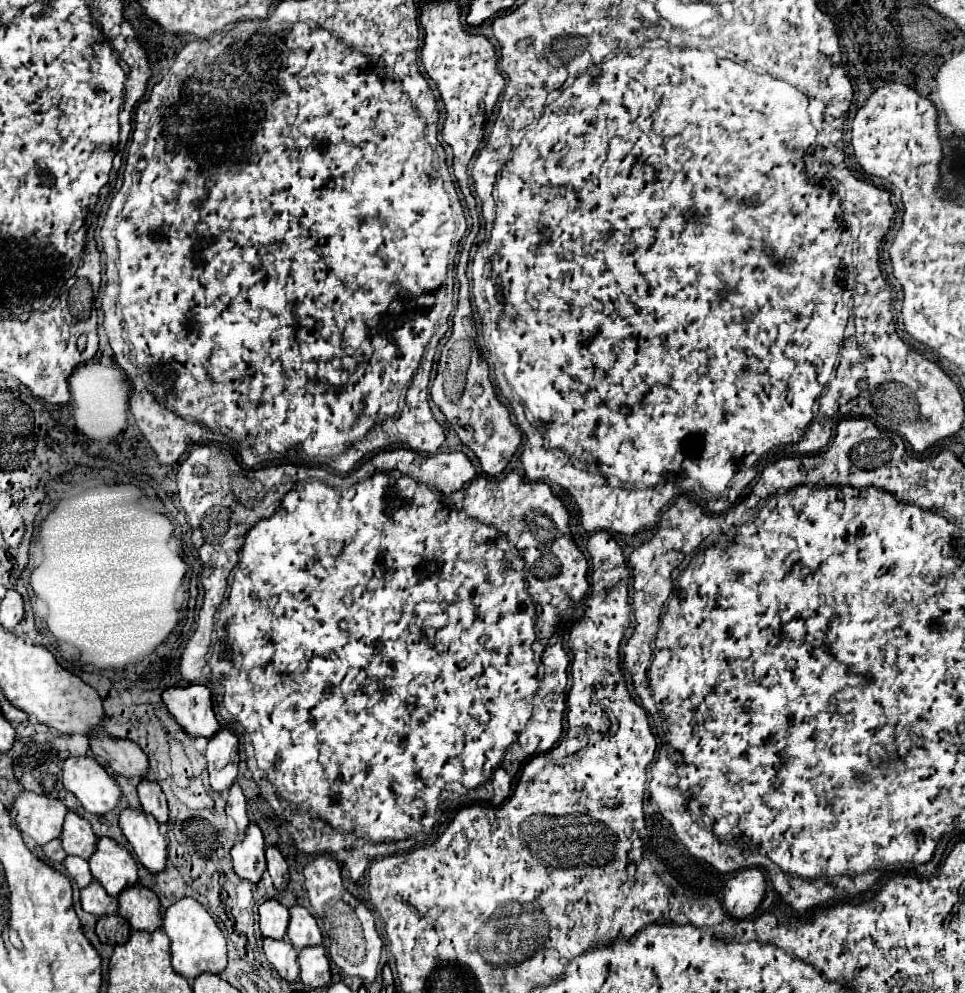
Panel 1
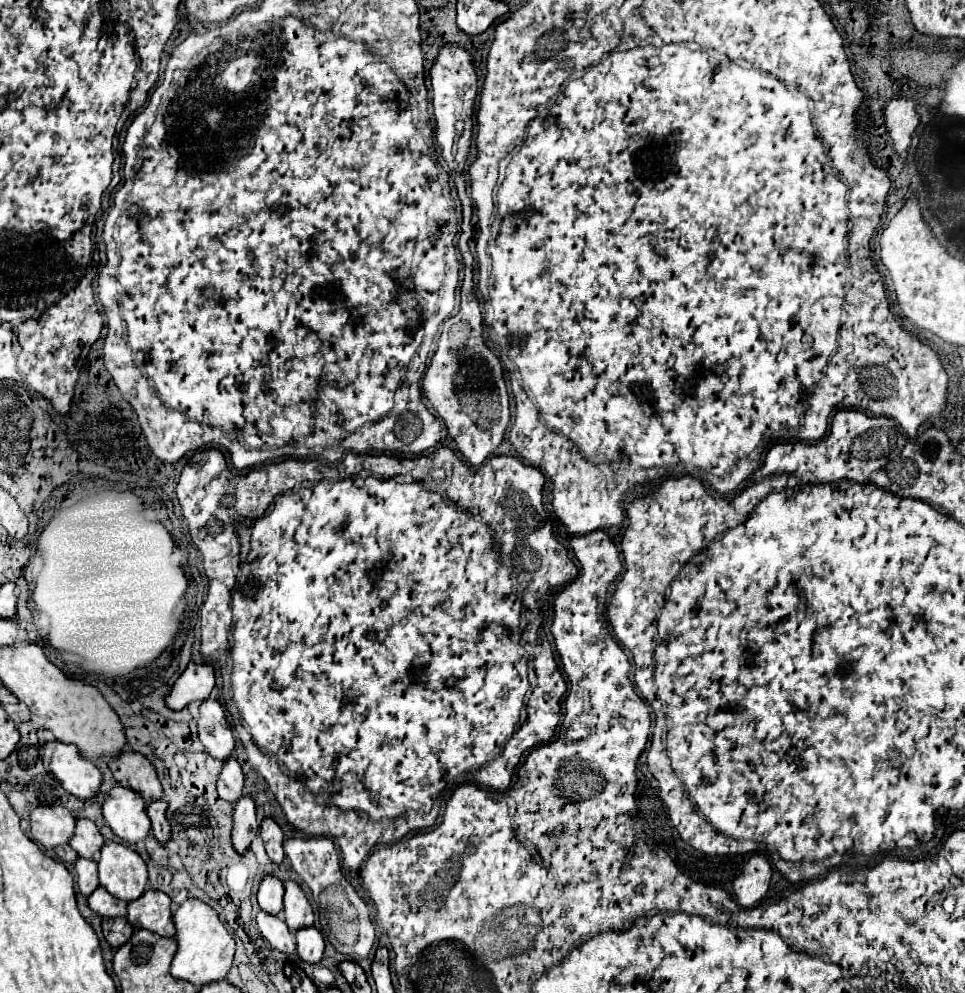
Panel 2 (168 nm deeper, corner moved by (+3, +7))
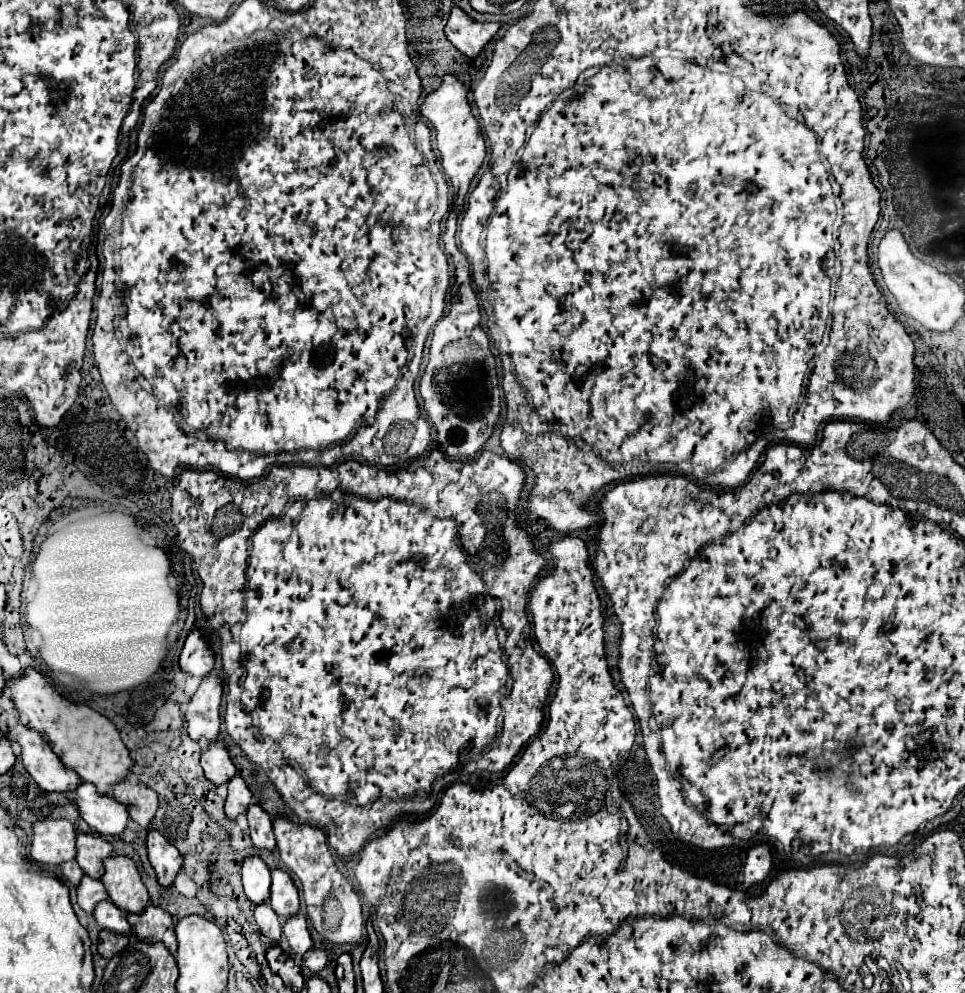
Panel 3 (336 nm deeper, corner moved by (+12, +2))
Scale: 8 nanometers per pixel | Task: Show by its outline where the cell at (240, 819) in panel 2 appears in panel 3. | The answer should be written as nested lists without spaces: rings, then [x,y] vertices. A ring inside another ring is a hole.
[[[236,775],[236,777],[228,783],[228,799],[226,799],[226,805],[224,805],[226,817],[228,817],[230,821],[236,821],[238,815],[246,813],[246,809],[250,807],[250,799],[252,799],[250,789],[246,787],[244,779]]]

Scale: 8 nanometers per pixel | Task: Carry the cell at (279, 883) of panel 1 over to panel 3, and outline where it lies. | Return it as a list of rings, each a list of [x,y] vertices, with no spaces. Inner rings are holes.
[[[250,805],[246,811],[246,817],[248,817],[248,825],[250,825],[252,843],[258,849],[272,851],[276,847],[276,841],[274,841],[274,833],[272,833],[270,815],[266,811],[262,811],[260,805]]]

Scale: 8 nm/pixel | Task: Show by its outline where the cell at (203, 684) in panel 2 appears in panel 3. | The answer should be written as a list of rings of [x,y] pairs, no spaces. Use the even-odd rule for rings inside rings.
[[[192,629],[192,633],[186,639],[186,645],[180,653],[180,669],[194,677],[206,677],[214,667],[214,653],[208,647],[208,643],[202,639],[198,629]]]

